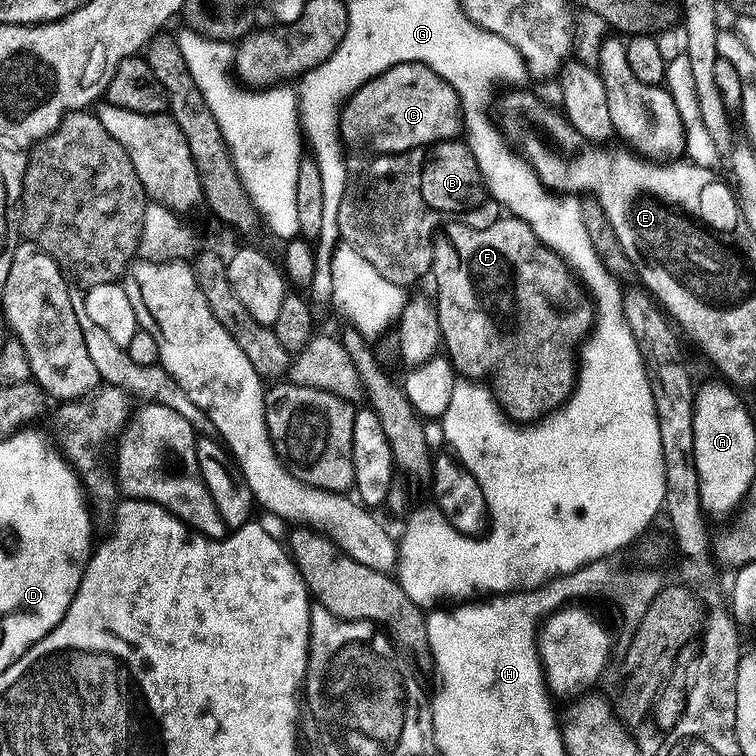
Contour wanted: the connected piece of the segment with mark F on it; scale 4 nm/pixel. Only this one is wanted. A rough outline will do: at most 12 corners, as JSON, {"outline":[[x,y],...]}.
{"outline":[[515,218],[452,224],[446,355],[504,415],[563,406],[594,308]]}

